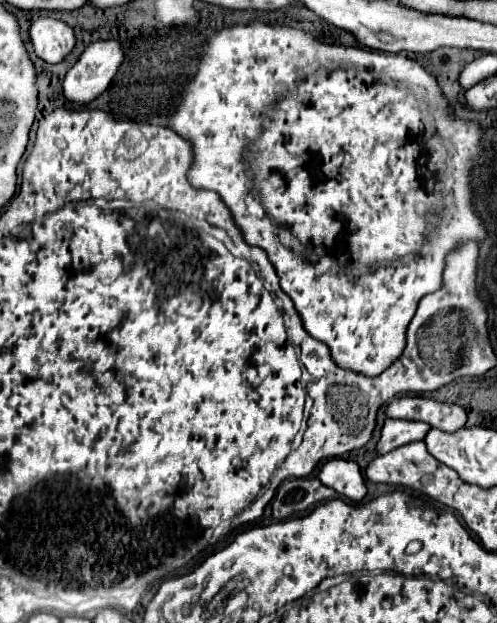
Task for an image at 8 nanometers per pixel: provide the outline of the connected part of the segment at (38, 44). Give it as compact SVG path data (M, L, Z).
M52 17L36 19L28 29L34 53L44 59L46 63L62 61L74 47L76 39L72 29Z

